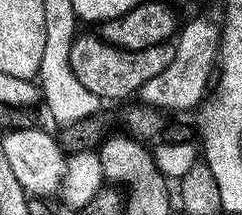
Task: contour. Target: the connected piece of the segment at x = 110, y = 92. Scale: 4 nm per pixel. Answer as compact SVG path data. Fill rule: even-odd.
M92 32L92 34L77 33L73 40L73 47L70 48L70 64L74 76L82 82L83 87L102 100L108 100L108 98L131 99L148 80L165 71L174 58L175 45L165 44L146 48L145 51L126 51L104 41L96 32Z

